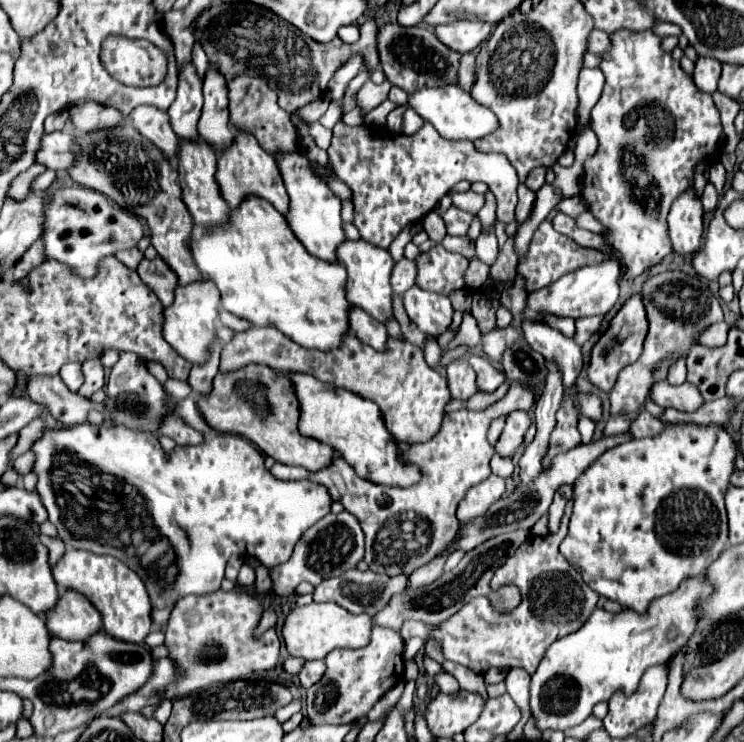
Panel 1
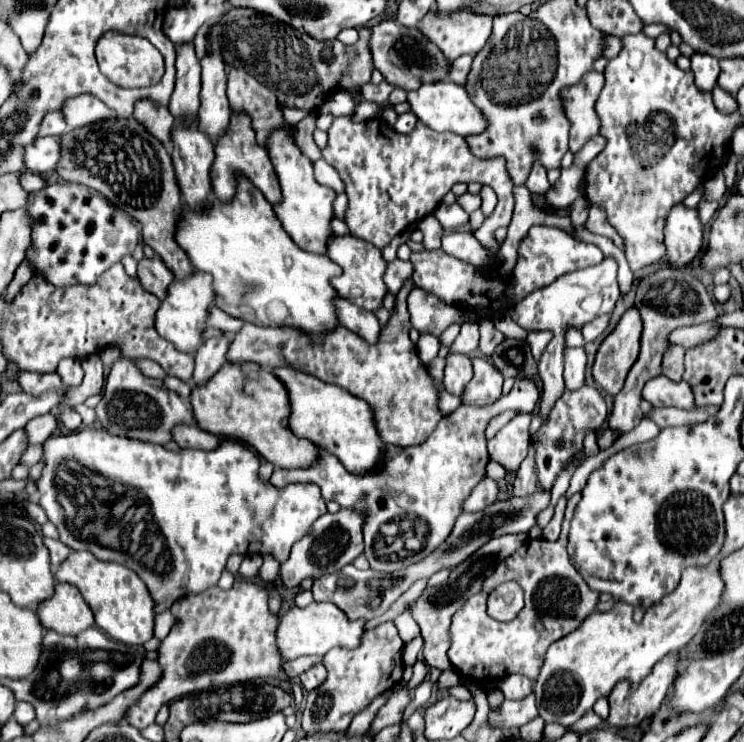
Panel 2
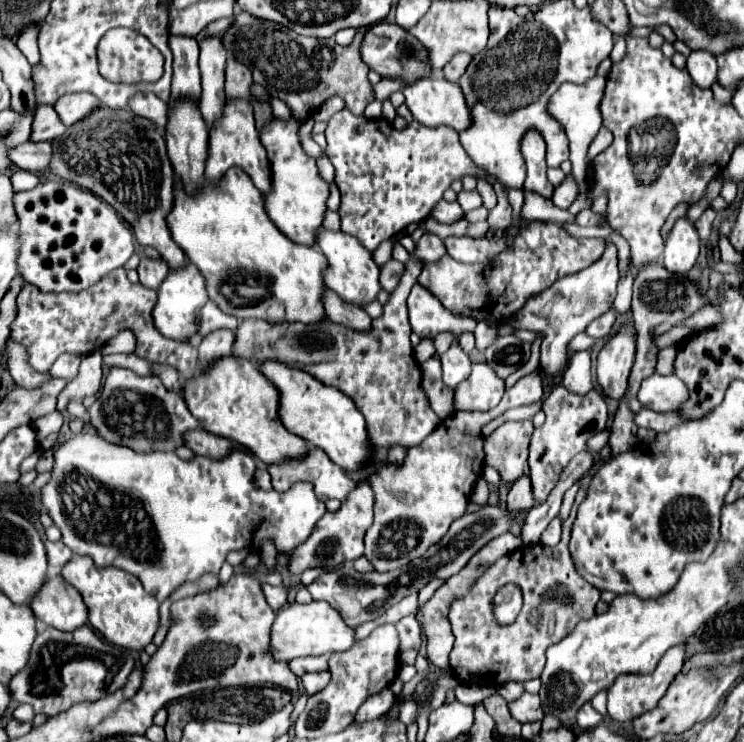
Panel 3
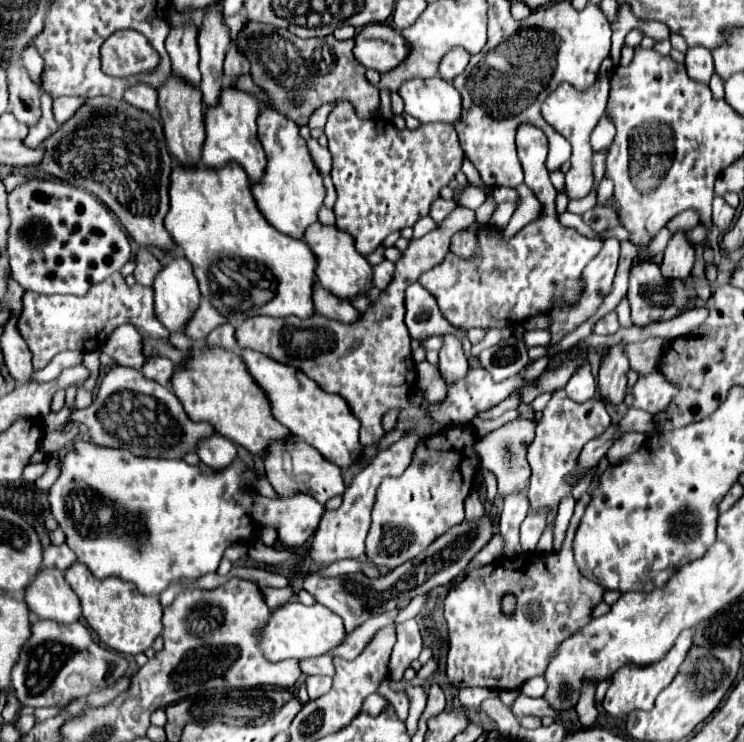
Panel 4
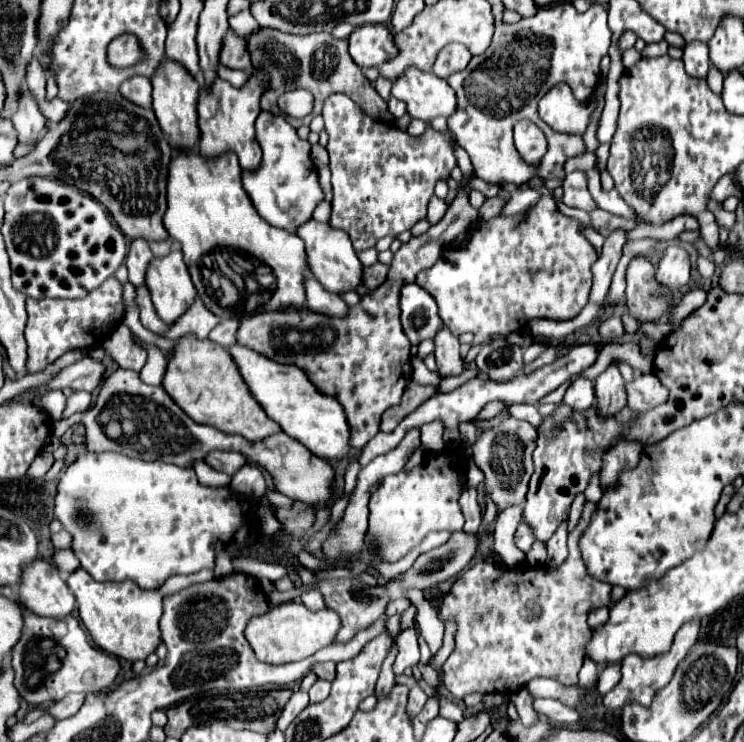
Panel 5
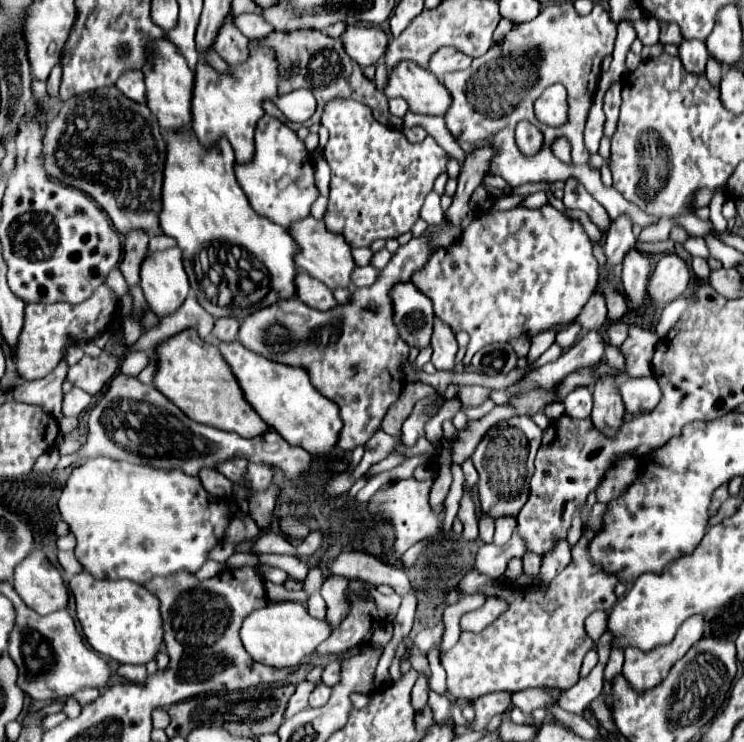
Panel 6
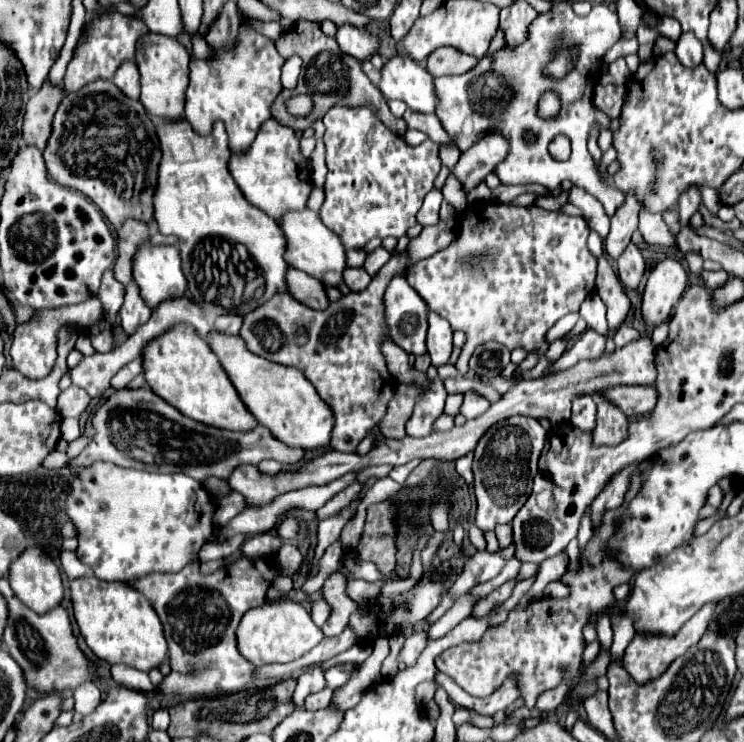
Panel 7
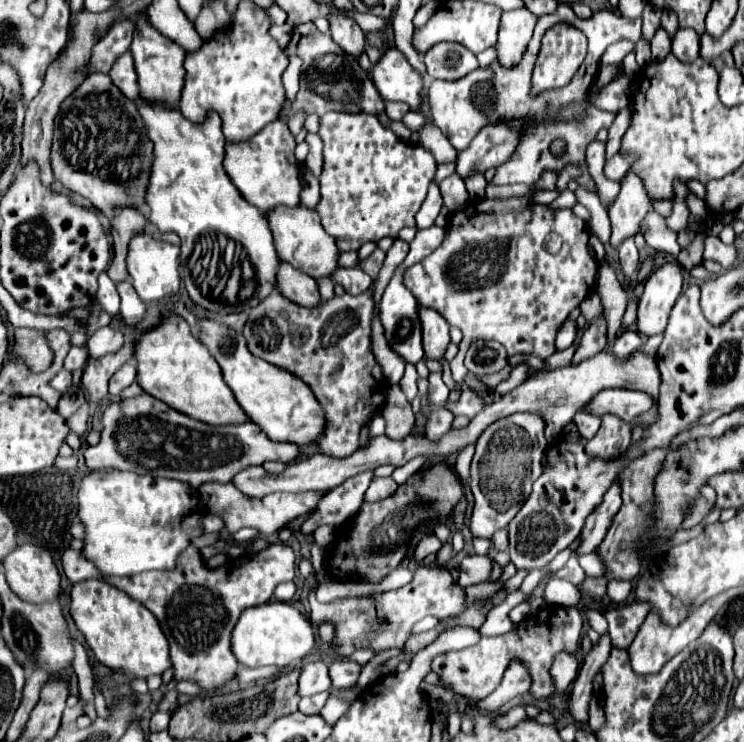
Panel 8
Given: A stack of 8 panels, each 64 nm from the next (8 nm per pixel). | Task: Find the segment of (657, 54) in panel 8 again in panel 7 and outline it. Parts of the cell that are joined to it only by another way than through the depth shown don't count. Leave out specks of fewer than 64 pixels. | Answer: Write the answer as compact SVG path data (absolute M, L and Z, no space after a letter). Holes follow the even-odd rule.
M658 36L656 42L654 42L654 56L660 56L660 54L666 54L674 50L674 40L666 38L666 36Z

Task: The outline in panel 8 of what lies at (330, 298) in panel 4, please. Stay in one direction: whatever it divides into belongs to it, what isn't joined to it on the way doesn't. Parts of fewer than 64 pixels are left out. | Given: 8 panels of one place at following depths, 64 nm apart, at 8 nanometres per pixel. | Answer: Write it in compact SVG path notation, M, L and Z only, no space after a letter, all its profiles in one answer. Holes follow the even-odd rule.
M280 262L280 270L276 274L276 286L284 298L300 304L300 306L316 306L320 302L316 280L308 274L292 268L288 262Z

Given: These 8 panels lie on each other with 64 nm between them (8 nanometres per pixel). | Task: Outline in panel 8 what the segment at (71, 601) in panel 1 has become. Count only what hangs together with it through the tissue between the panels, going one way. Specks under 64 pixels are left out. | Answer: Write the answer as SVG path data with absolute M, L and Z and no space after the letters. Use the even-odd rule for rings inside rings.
M18 544L2 568L10 588L26 602L52 602L60 594L58 568L42 546Z

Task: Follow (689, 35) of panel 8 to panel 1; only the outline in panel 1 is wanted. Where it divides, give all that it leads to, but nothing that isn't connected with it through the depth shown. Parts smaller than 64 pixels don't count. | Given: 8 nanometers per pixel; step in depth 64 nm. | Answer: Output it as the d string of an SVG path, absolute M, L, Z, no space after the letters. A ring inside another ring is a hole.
M698 56L698 60L694 62L696 68L694 68L694 82L696 86L702 90L702 92L708 92L712 94L716 90L716 84L718 84L718 78L720 78L720 62L716 62L714 58L704 58L704 56Z

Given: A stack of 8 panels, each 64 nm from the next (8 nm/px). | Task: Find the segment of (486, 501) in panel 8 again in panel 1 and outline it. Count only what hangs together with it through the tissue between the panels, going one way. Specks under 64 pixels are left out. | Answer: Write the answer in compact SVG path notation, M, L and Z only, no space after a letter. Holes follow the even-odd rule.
M510 412L506 426L498 438L498 442L494 444L494 452L502 458L514 458L516 450L524 444L524 434L530 428L532 418L528 416L528 412Z

